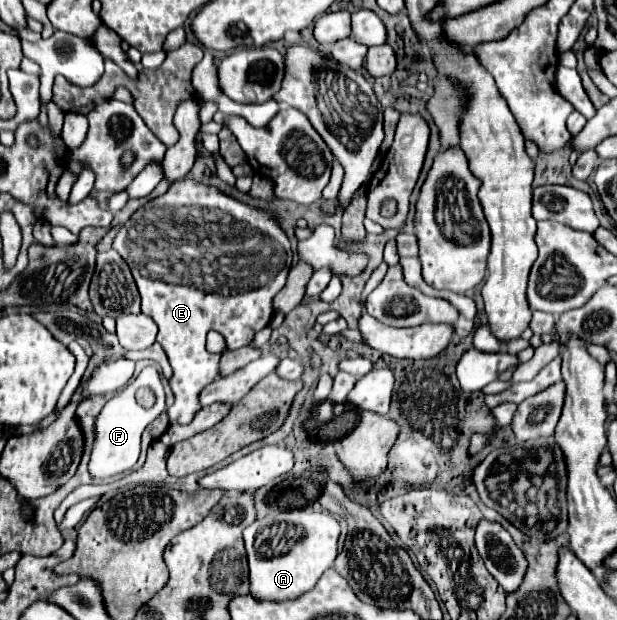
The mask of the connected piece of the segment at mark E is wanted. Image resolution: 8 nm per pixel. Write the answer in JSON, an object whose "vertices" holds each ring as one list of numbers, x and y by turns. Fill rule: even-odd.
{"vertices":[[181,180,173,182,163,196,157,196,145,206,141,206,129,218,129,222,119,228,113,240,113,248,129,264,141,294,141,310,147,316,151,316,159,326,157,342,163,346,169,364,173,368,173,378,169,380,169,384,175,394,175,404,167,408,169,424,189,424,193,420,193,412,201,408,197,400,201,388,217,378,219,368,217,366,219,354,209,354,205,350,207,332,215,328,225,336,229,350,235,350,247,346,253,340,255,332,259,332,269,324,273,314,271,300,283,288,291,268,293,260,291,244,285,232,273,220,273,214,245,206,235,198,221,194,213,186,205,186,195,180],[145,224,165,224,165,226,149,230,145,228],[233,244,267,244,267,246,263,252,247,252,233,248]]}

